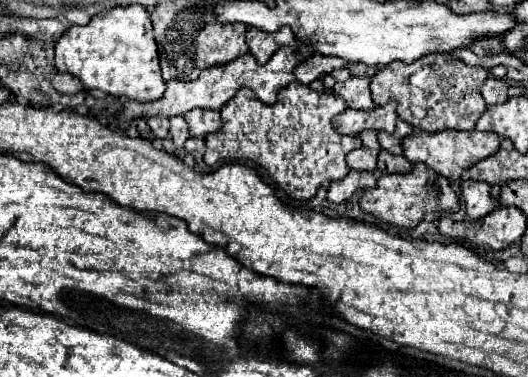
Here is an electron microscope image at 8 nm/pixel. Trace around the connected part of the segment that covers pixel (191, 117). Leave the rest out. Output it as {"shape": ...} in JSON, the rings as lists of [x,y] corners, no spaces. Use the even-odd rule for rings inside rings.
{"shape":[[[194,109],[188,111],[184,115],[188,127],[190,127],[190,135],[192,137],[206,137],[208,133],[218,131],[218,127],[222,127],[222,119],[218,111],[208,111],[208,109]]]}

